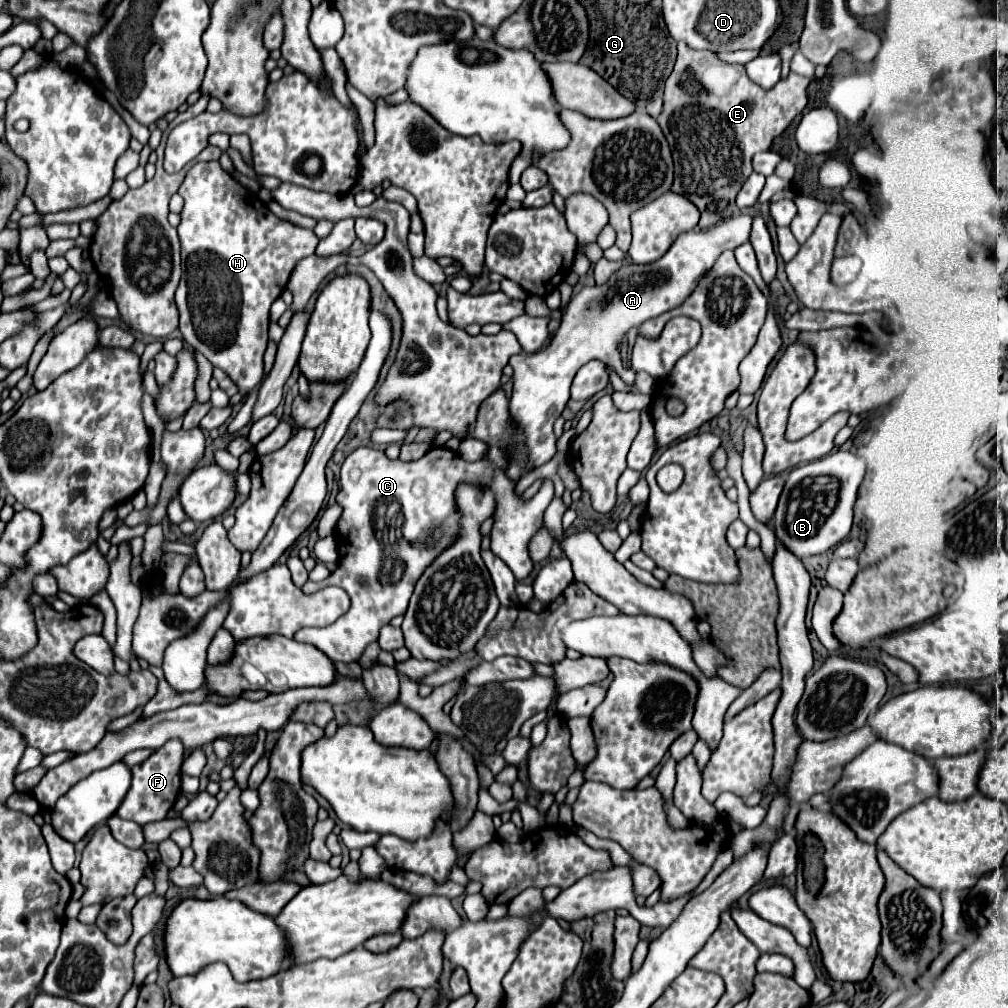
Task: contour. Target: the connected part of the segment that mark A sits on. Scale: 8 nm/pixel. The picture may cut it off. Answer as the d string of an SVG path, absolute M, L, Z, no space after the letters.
M737 215L699 233L681 233L661 259L647 265L623 265L609 277L605 285L585 285L577 295L573 295L547 349L531 355L519 353L511 357L509 365L515 373L509 415L525 439L525 461L529 461L525 467L529 467L529 471L555 457L557 437L553 433L553 425L571 397L569 387L575 373L593 359L621 371L623 363L619 349L627 331L639 327L647 319L679 307L695 291L699 279L713 267L717 257L725 249L735 249L745 243L749 239L749 231L751 217Z

